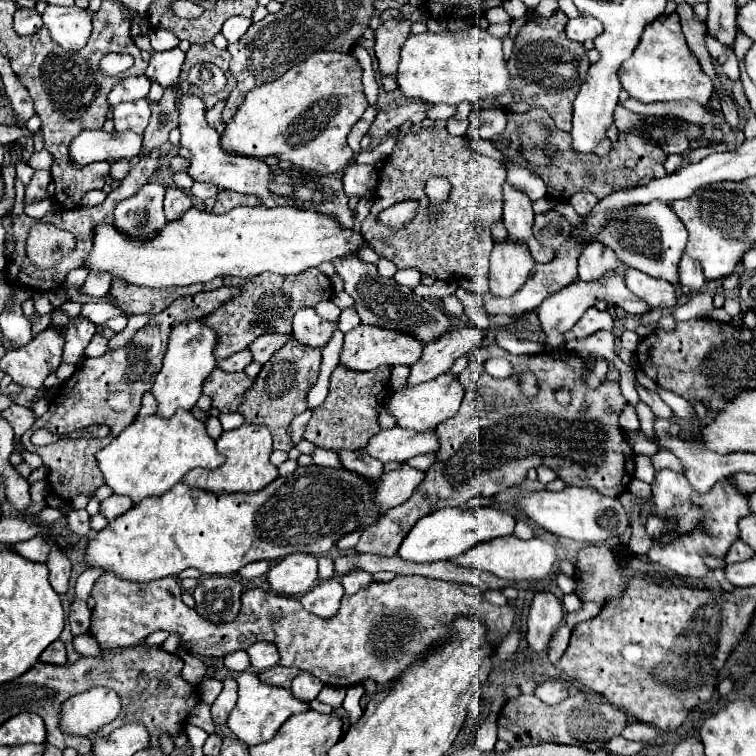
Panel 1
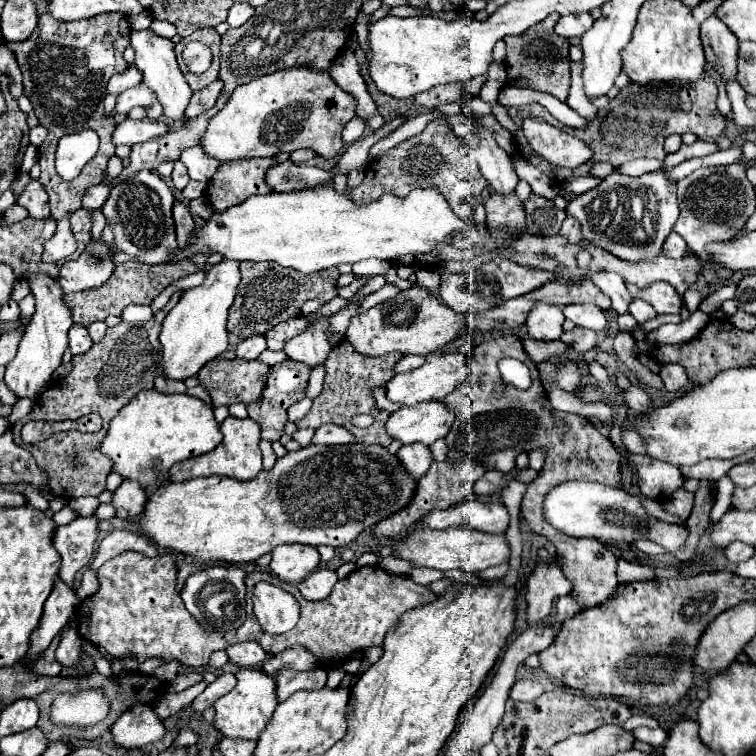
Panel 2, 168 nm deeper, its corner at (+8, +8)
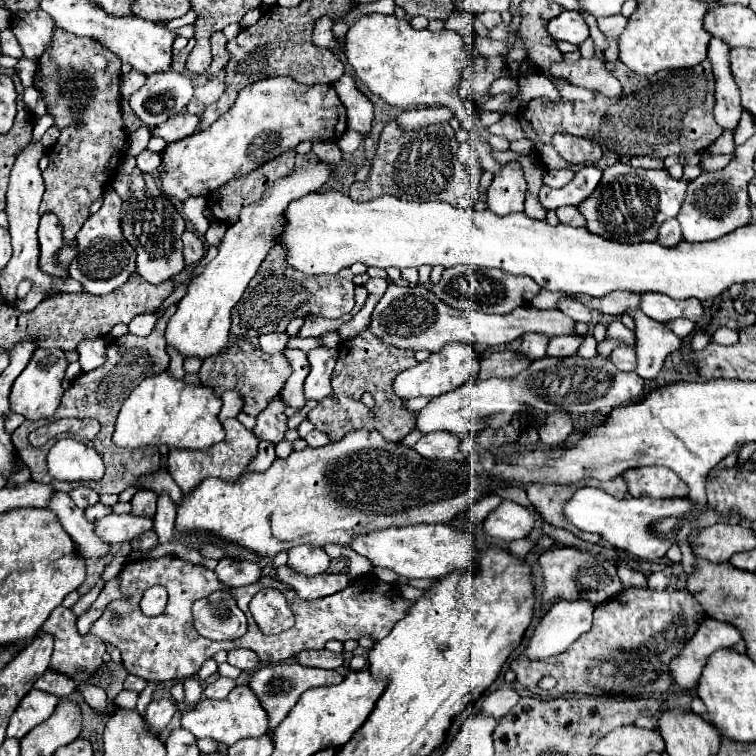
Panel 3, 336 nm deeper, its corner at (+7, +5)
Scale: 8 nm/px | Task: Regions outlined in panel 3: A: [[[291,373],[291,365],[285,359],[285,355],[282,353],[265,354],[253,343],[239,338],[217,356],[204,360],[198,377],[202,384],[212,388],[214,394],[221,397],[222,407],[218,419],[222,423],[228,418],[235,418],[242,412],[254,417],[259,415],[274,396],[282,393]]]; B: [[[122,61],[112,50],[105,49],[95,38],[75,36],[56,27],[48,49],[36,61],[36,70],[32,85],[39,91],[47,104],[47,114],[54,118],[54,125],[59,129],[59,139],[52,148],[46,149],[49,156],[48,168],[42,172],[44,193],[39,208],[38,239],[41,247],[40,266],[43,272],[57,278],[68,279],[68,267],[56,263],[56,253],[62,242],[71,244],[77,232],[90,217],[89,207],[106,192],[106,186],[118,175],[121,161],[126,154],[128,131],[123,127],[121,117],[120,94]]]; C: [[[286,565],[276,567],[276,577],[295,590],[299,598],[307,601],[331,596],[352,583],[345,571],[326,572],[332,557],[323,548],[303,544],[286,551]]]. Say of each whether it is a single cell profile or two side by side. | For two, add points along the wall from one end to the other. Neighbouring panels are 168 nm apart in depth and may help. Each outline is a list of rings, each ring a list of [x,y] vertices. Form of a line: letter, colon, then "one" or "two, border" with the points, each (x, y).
A: two, border (222, 396), (226, 390), (235, 390), (242, 398), (242, 411)
B: two, border (40, 215), (43, 212), (53, 212), (58, 217), (61, 225), (61, 235), (64, 240)
C: two, border (285, 565), (296, 573), (304, 575), (311, 576), (325, 572)

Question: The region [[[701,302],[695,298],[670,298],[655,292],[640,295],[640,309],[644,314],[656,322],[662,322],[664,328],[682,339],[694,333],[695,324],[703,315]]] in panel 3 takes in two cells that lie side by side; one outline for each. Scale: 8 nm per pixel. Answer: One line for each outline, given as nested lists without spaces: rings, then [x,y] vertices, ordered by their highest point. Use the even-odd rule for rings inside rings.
[[[660,293],[640,295],[640,309],[656,322],[670,322],[675,319],[688,319],[698,323],[703,315],[702,301],[695,298],[676,299]]]
[[[675,319],[670,322],[663,323],[664,328],[668,328],[669,331],[673,331],[679,338],[685,338],[686,336],[694,333],[696,323],[688,319]]]

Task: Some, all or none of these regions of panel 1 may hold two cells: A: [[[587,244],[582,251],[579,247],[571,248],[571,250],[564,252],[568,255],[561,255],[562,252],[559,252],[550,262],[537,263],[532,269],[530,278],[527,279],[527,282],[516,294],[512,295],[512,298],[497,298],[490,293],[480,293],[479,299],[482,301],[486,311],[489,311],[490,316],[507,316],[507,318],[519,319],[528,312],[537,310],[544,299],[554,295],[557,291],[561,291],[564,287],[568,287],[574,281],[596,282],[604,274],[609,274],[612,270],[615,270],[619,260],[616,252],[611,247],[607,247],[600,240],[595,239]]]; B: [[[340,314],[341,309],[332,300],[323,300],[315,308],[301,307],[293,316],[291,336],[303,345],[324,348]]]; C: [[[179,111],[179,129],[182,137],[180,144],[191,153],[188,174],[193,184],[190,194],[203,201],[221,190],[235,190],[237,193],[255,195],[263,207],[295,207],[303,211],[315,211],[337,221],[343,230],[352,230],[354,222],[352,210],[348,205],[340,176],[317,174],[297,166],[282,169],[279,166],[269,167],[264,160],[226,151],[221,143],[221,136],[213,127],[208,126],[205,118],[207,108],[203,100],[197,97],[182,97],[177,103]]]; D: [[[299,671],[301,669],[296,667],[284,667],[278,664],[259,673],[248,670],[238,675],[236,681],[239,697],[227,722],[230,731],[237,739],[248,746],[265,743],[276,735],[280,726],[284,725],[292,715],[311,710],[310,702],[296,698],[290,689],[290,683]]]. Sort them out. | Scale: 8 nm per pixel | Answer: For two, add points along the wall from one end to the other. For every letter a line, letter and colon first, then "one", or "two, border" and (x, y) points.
A: two, border (581, 251), (576, 259), (576, 271), (579, 279)
B: two, border (315, 308), (314, 310), (321, 317), (335, 325)
C: two, border (193, 180), (212, 182), (220, 190)
D: two, border (258, 673), (258, 679), (262, 682), (289, 688)

